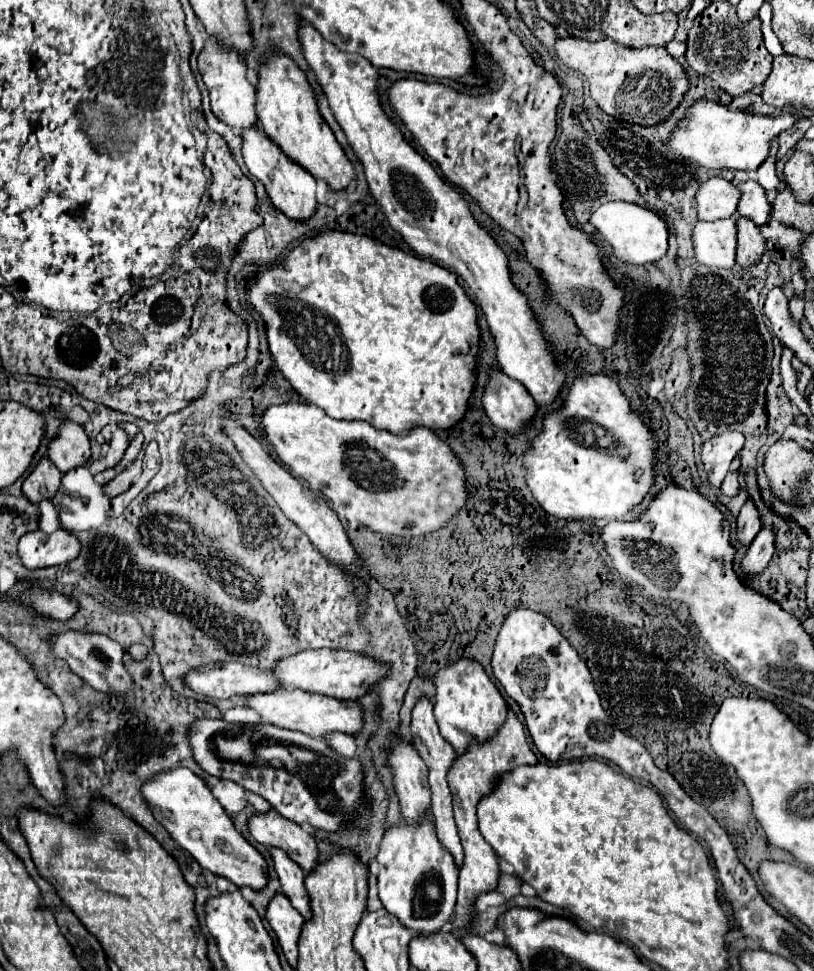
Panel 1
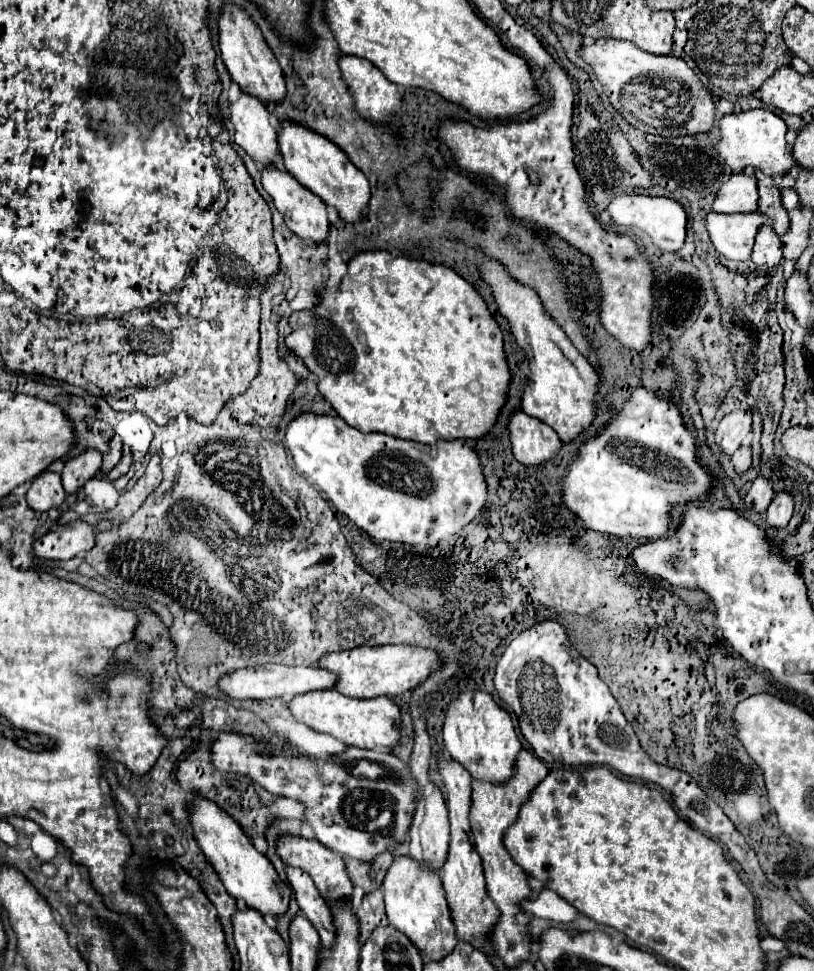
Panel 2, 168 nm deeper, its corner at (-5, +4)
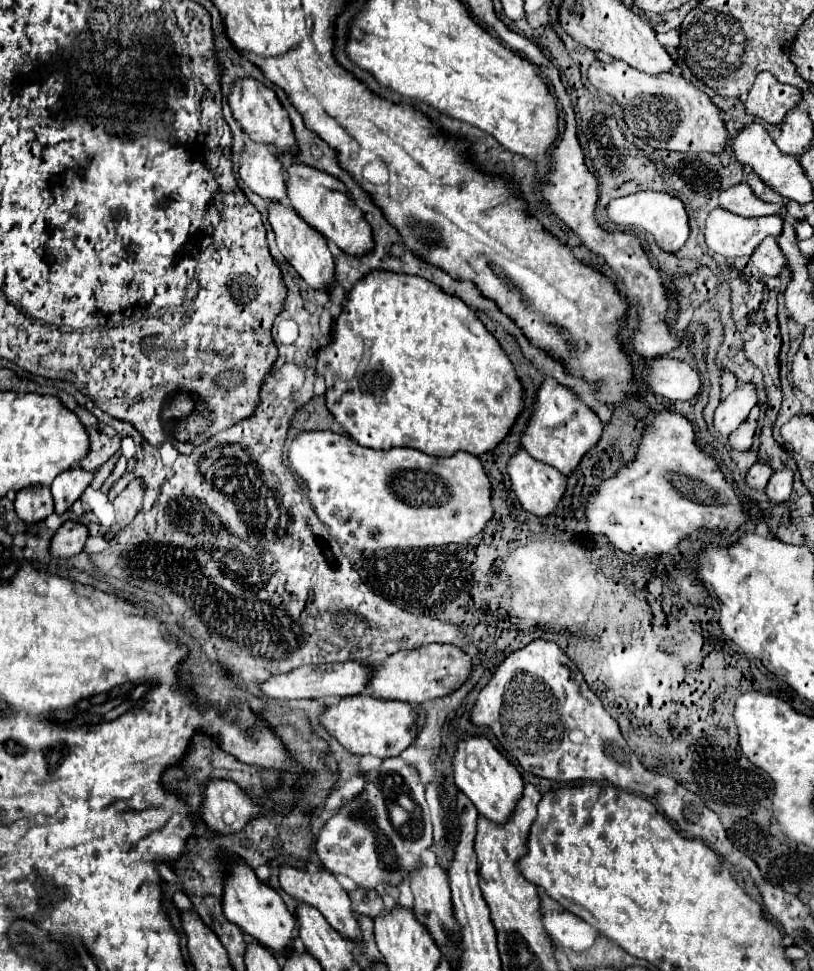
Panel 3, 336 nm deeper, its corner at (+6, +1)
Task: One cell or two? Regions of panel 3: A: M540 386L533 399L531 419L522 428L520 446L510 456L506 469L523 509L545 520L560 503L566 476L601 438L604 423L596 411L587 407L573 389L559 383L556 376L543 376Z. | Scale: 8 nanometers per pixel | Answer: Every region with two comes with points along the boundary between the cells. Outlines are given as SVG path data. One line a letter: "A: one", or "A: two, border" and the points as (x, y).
A: two, border (520, 446), (537, 459), (551, 464), (565, 476)

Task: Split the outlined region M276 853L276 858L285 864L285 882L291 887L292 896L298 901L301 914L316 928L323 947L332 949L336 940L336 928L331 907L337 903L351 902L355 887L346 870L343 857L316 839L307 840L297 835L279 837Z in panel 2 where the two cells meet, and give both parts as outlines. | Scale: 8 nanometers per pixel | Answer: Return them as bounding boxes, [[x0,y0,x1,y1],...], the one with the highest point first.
[[277,835,354,907],[285,866,336,949]]

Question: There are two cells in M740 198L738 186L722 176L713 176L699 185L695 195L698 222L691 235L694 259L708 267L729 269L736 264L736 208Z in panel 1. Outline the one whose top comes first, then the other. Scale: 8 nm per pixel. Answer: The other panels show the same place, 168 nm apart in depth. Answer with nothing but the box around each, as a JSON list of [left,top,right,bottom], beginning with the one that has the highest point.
[[695,176,740,221],[691,216,736,269]]

